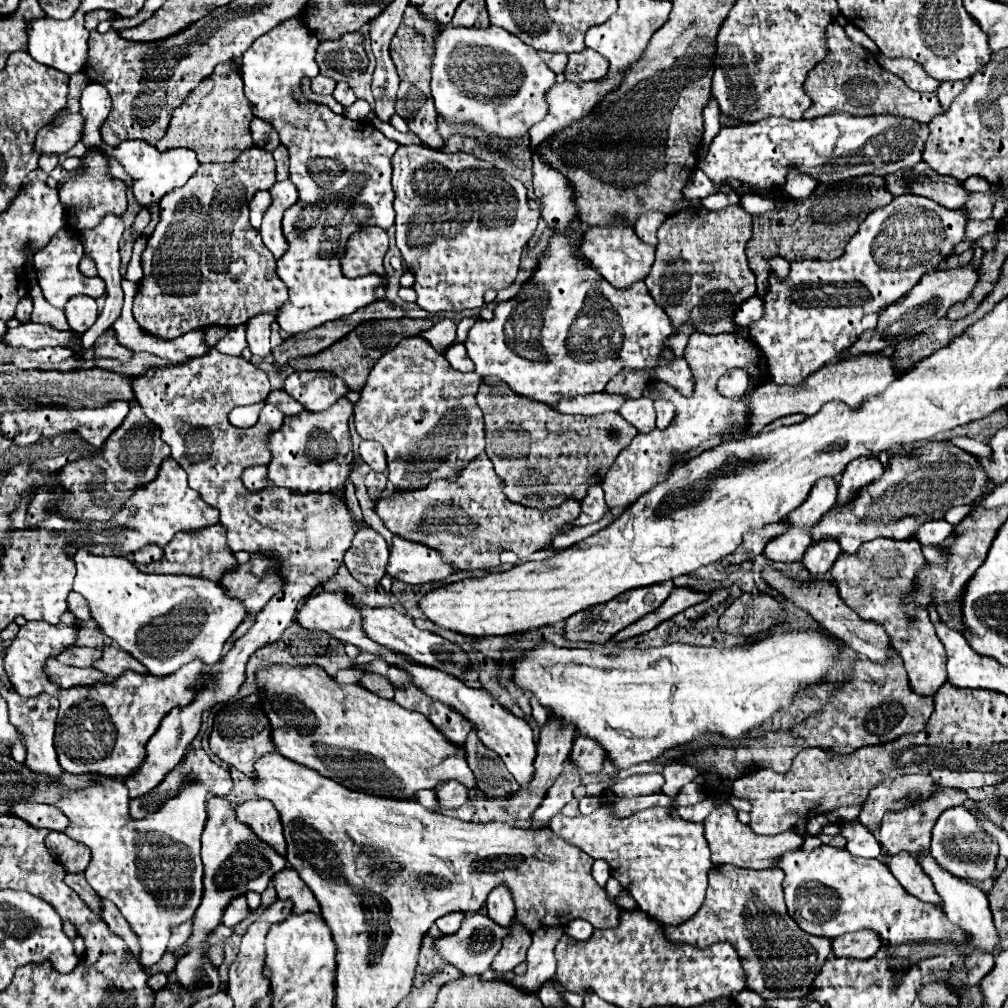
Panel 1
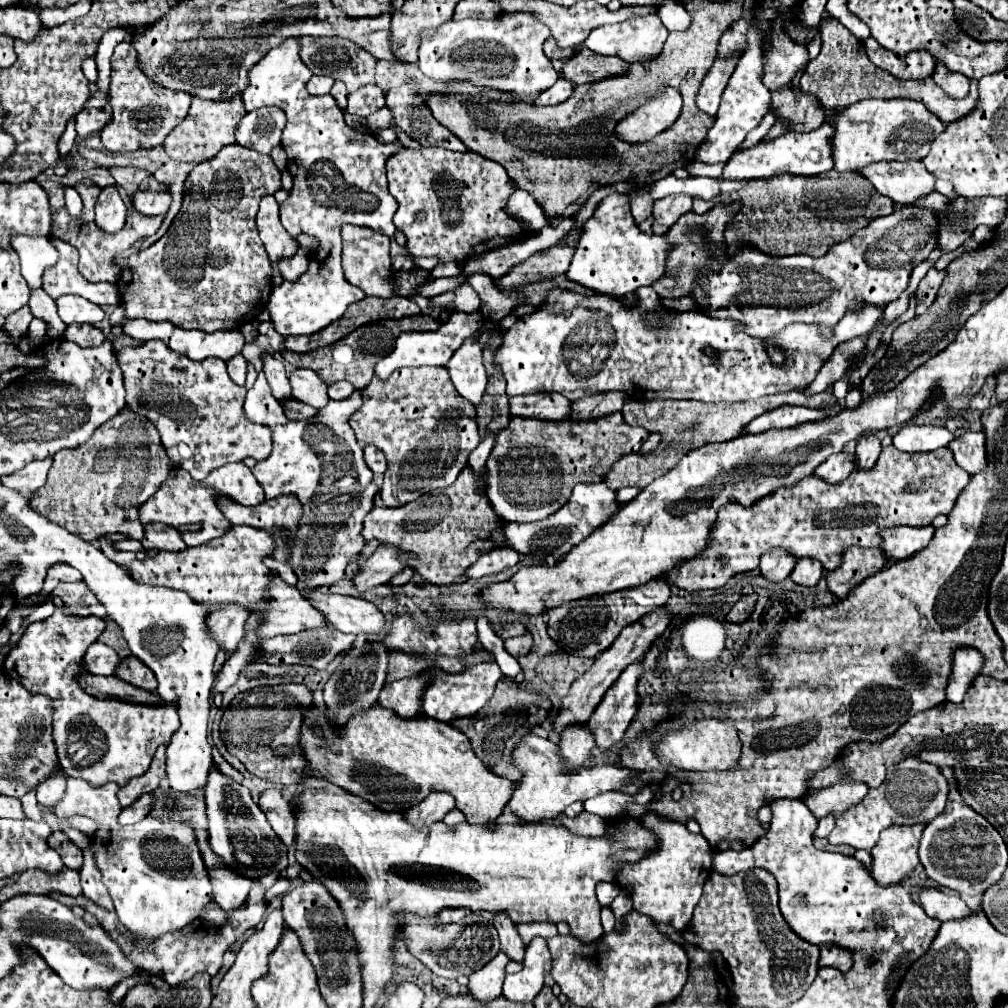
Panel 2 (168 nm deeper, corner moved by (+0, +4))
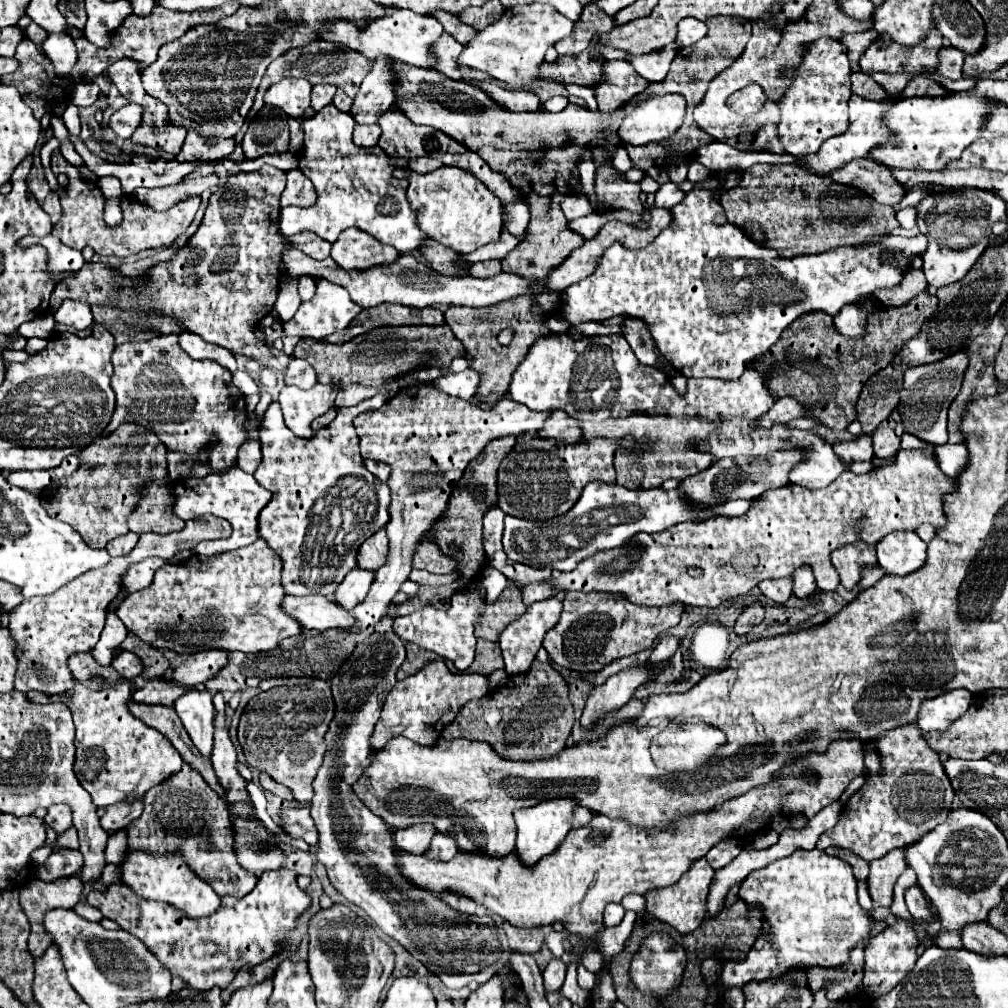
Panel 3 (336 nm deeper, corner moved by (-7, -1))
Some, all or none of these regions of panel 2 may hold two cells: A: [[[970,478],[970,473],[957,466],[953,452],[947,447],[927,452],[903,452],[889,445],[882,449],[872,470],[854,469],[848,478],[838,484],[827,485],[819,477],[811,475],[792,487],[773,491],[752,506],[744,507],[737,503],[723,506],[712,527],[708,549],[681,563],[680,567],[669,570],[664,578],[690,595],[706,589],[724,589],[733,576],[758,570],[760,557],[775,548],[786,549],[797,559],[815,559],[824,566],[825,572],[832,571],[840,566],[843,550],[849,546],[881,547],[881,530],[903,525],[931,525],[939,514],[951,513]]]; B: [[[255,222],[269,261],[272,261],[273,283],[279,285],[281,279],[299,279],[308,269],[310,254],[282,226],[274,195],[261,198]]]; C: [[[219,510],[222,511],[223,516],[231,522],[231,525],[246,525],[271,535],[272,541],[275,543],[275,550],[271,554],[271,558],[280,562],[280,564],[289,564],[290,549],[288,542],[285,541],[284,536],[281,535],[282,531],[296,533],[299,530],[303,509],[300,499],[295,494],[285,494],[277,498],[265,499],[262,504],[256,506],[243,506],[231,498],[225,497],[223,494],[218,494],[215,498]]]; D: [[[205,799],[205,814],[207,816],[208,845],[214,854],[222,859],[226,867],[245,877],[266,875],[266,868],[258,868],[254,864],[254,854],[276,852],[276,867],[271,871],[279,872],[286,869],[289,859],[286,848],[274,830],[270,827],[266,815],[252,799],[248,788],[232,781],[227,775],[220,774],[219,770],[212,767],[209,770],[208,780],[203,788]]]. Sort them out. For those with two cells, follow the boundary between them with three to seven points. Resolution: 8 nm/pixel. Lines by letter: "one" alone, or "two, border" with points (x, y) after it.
A: one
B: two, border (296, 240), (294, 242), (295, 251), (277, 264), (281, 278)
C: one
D: one

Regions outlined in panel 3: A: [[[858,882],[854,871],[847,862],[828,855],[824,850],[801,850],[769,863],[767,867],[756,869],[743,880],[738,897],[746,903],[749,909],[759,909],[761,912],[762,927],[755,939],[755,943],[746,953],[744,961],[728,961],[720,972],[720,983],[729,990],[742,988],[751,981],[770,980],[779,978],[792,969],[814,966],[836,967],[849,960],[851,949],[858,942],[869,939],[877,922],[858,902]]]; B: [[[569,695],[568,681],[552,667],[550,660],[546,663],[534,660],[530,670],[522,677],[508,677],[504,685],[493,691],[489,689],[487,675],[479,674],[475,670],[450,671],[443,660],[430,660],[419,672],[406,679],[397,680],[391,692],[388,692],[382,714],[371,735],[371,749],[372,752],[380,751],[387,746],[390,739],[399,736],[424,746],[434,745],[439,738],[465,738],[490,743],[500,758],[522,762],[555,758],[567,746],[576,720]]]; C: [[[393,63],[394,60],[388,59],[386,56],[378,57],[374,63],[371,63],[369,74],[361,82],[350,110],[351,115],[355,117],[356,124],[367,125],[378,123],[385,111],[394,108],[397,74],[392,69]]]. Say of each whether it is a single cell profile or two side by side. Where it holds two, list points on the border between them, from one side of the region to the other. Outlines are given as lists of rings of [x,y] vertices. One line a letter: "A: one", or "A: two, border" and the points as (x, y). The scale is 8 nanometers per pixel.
A: one
B: two, border (490, 691), (481, 698), (471, 699), (456, 715), (454, 721), (442, 730), (442, 737)
C: one

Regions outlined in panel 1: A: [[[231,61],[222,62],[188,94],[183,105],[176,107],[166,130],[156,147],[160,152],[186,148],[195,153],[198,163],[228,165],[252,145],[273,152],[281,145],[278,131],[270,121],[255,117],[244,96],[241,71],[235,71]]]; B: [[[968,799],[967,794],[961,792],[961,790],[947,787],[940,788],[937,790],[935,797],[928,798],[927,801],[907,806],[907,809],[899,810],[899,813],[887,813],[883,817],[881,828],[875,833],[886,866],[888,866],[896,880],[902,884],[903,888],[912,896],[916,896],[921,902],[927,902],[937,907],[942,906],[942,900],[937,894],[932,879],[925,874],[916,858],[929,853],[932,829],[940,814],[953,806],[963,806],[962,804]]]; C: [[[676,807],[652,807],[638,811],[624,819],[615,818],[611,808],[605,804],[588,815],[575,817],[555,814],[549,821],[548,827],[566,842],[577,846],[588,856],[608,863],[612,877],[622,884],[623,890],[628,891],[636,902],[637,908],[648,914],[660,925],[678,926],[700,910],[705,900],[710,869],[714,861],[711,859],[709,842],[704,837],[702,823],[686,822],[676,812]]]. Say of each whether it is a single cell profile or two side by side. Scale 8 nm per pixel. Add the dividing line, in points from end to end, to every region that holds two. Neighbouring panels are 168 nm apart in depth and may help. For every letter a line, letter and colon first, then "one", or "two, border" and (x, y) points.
A: two, border (254, 116), (249, 121), (249, 132), (253, 144)
B: two, border (884, 857), (907, 852), (915, 858)
C: one

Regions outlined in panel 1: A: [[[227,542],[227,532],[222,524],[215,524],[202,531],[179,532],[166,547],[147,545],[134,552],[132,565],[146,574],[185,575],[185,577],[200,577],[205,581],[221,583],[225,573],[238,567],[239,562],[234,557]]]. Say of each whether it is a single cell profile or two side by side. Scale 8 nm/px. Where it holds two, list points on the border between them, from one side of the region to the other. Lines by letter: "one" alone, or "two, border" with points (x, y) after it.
A: two, border (163, 547), (163, 555), (156, 561), (143, 563), (131, 558)

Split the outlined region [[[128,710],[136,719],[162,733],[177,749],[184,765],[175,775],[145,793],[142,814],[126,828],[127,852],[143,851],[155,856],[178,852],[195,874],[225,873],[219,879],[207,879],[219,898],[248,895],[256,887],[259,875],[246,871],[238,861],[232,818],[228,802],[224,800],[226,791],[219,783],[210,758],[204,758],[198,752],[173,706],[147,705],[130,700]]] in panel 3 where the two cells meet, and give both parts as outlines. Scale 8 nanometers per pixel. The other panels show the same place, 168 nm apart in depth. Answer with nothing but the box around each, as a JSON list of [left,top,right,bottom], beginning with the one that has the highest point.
[[128,700,226,797],[126,763,259,898]]

